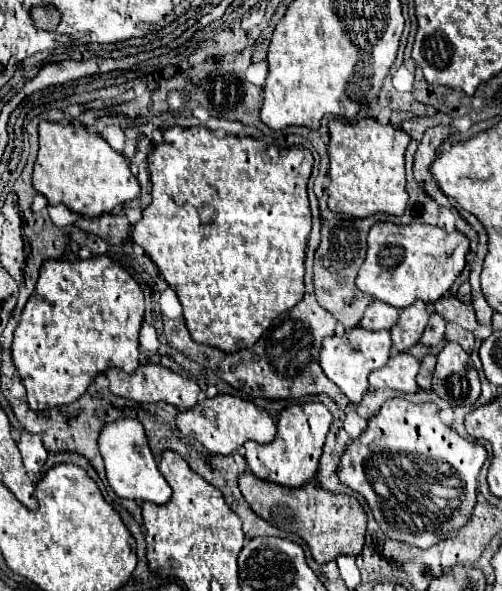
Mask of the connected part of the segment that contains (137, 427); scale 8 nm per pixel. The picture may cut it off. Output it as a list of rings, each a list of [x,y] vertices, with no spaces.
[[[118,419],[104,425],[98,445],[106,465],[106,479],[118,497],[134,499],[138,503],[152,501],[158,505],[166,503],[172,497],[172,489],[166,483],[166,479],[160,475],[158,463],[152,457],[144,429],[136,419]]]

